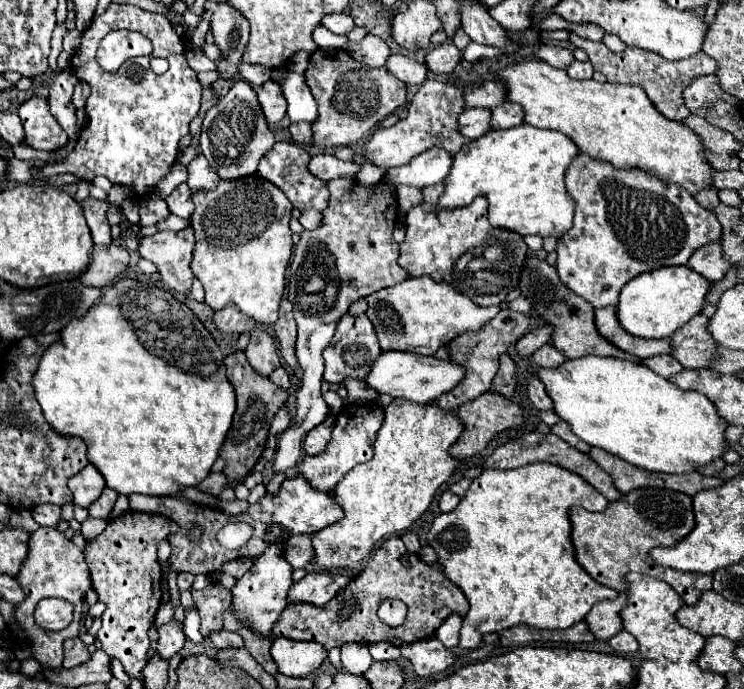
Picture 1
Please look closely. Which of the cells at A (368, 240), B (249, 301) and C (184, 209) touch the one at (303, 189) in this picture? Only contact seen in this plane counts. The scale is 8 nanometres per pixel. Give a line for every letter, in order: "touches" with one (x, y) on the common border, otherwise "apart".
A: touches (328, 197)
B: touches (277, 188)
C: apart

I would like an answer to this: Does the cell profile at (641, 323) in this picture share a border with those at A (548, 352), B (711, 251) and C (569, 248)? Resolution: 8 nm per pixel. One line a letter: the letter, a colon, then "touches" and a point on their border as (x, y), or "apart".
A: apart
B: touches (698, 273)
C: touches (643, 273)

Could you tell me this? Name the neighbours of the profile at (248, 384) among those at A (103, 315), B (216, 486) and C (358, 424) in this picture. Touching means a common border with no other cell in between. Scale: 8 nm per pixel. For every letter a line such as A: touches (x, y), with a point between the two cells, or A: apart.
A: touches (235, 403)
B: touches (225, 477)
C: apart

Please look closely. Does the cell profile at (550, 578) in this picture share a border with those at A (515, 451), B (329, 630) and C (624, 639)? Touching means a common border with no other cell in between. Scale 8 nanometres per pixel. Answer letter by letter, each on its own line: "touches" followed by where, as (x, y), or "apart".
A: touches (559, 468)
B: touches (457, 586)
C: apart

